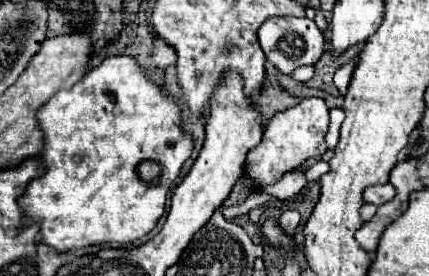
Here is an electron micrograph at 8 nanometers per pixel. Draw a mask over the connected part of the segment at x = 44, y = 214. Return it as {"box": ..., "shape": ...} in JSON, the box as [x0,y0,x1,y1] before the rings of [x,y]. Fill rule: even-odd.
{"box":[20,58,194,252],"shape":[[[106,58],[100,66],[90,70],[84,80],[70,90],[60,90],[46,106],[42,106],[42,110],[38,110],[38,120],[46,140],[46,148],[42,152],[46,172],[30,182],[28,192],[20,198],[20,206],[26,212],[26,224],[40,224],[38,240],[58,252],[104,242],[128,244],[146,236],[158,224],[164,214],[166,194],[178,178],[182,164],[190,158],[194,140],[182,130],[178,100],[166,90],[156,88],[134,58]],[[142,162],[156,162],[160,166],[160,174],[154,184],[140,178],[138,166]]]}

